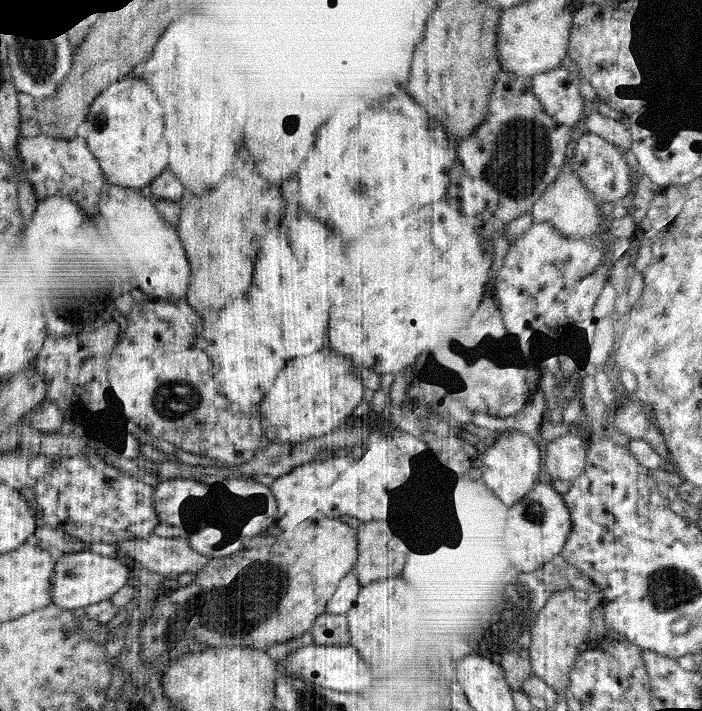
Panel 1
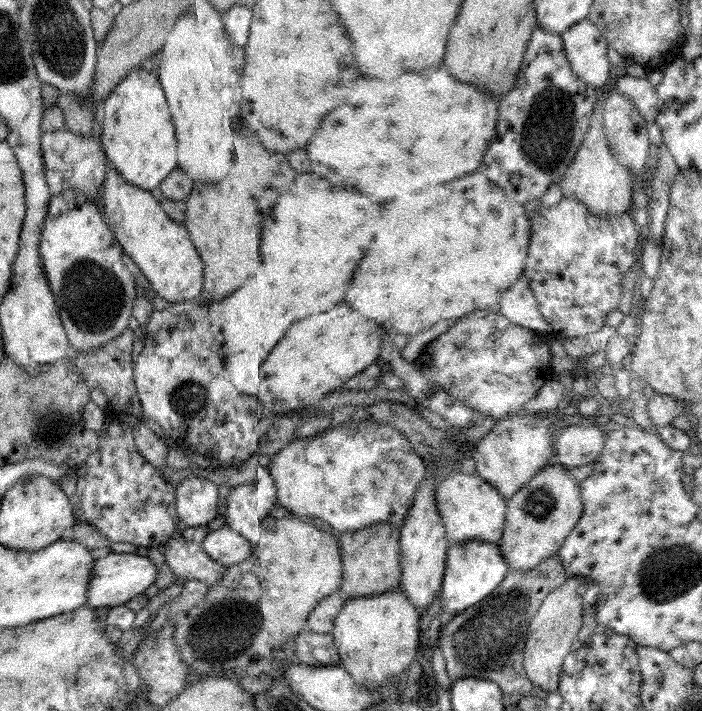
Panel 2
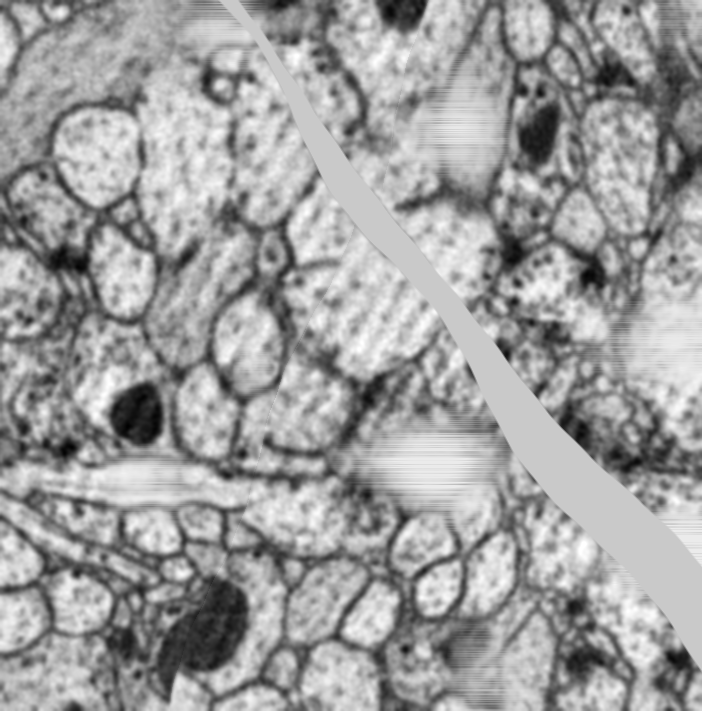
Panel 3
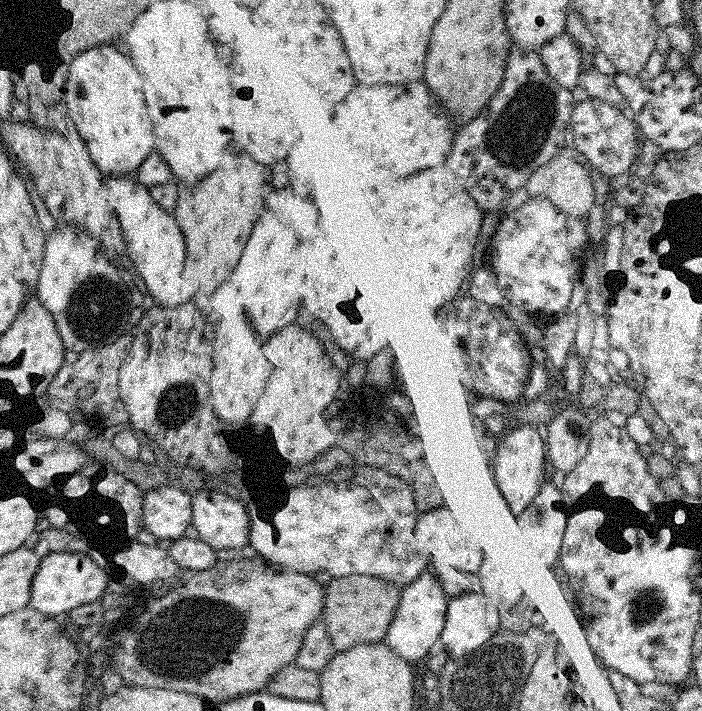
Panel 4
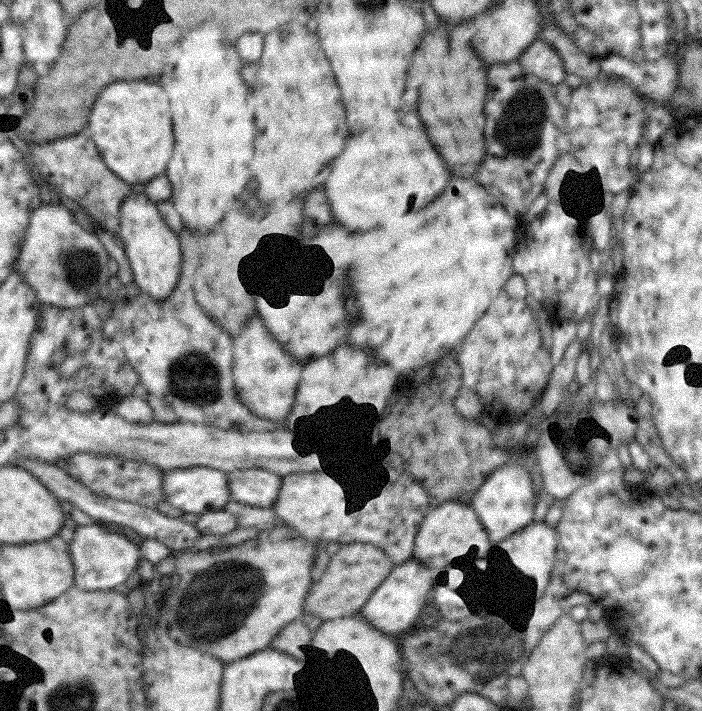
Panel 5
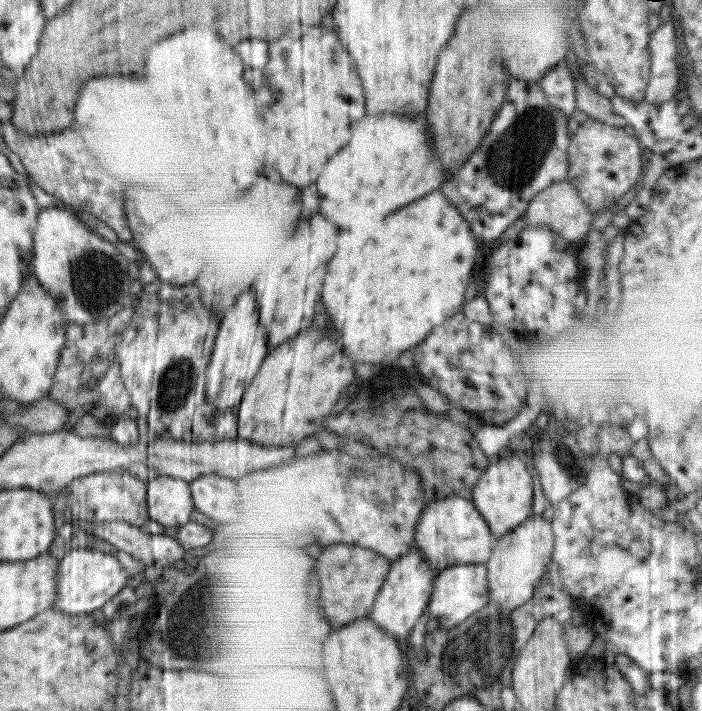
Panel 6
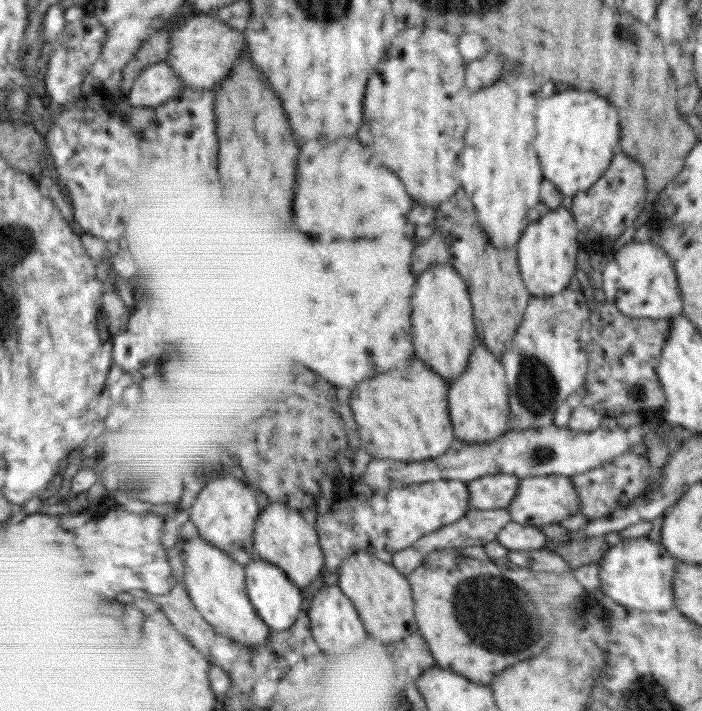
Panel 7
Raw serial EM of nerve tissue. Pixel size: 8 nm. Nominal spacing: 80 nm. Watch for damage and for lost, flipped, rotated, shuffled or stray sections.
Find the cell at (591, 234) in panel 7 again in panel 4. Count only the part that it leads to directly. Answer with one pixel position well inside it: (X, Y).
(71, 179)

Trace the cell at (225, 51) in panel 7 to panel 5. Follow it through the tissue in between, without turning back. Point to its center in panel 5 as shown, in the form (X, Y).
(504, 23)

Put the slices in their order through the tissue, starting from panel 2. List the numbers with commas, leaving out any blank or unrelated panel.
2, 1, 4, 6, 5, 3, 7

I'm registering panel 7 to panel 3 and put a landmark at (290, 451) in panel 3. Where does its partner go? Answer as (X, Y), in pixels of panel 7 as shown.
(407, 456)

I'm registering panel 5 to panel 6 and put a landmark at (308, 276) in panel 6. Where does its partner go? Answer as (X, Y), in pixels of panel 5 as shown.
(334, 283)

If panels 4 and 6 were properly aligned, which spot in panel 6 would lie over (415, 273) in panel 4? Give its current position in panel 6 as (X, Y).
(409, 299)

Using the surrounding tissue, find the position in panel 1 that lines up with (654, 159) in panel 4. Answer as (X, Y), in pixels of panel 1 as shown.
(652, 191)

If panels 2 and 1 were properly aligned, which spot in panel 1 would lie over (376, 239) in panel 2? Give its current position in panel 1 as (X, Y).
(356, 273)

